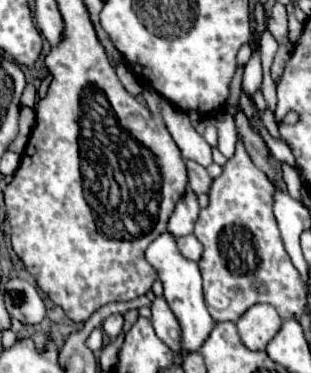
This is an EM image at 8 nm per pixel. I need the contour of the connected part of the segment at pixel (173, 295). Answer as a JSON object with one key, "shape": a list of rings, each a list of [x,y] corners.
{"shape":[[[163,232],[159,238],[155,238],[147,252],[145,252],[147,262],[155,268],[159,280],[163,282],[163,296],[169,304],[169,308],[173,310],[173,314],[177,316],[179,324],[181,324],[181,332],[183,332],[183,352],[187,350],[199,350],[199,346],[207,340],[209,332],[213,330],[213,318],[207,312],[205,300],[203,300],[203,290],[201,290],[201,272],[199,272],[199,264],[197,262],[189,262],[189,258],[185,258],[179,250],[177,250],[177,240],[173,238],[173,234]]]}

